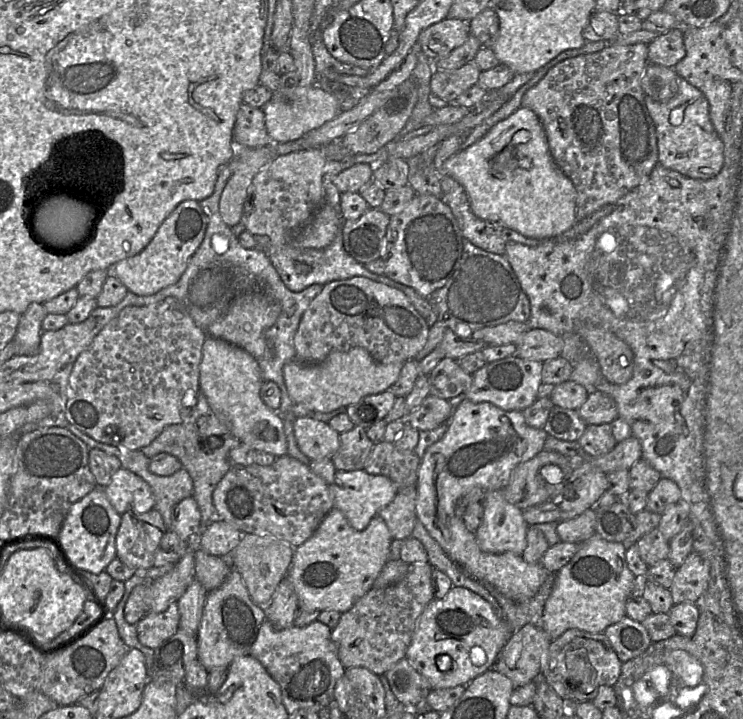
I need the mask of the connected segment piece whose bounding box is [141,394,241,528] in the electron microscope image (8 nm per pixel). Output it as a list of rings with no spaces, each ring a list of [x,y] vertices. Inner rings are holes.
[[[200,394],[196,407],[182,408],[180,424],[167,426],[161,434],[141,451],[149,458],[168,453],[178,458],[193,480],[193,497],[197,501],[201,513],[201,527],[204,528],[216,520],[217,512],[213,503],[213,492],[226,475],[231,465],[229,452],[240,445],[225,425],[210,408],[205,396]]]

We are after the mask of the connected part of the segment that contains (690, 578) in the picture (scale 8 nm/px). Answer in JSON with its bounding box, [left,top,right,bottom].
[669,552,710,604]

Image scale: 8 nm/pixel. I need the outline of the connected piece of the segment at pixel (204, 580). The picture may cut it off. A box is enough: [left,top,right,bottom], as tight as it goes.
[195,547,232,592]

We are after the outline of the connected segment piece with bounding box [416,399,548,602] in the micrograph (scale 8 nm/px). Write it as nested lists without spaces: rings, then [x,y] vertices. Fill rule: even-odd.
[[[465,399],[453,409],[445,434],[426,450],[418,467],[417,519],[454,563],[476,581],[484,586],[491,586],[505,597],[516,602],[525,602],[534,597],[546,580],[548,572],[541,563],[527,563],[522,556],[512,552],[500,554],[483,552],[478,546],[475,532],[469,531],[462,518],[456,516],[455,503],[473,487],[479,487],[485,492],[503,490],[508,485],[514,468],[544,449],[547,436],[548,434],[543,428],[528,426],[522,411],[505,411],[489,402],[474,403]]]

